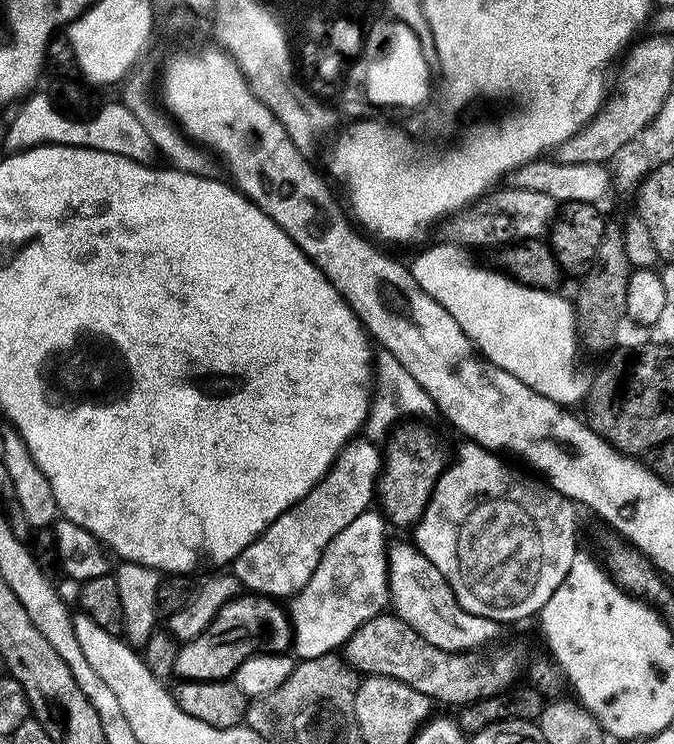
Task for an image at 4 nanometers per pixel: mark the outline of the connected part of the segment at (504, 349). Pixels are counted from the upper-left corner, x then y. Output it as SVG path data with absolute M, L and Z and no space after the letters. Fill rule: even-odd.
M438 240L438 243L424 249L410 260L410 267L418 286L426 290L451 314L462 326L464 333L492 364L513 374L536 393L564 407L576 406L572 404L579 401L581 403L587 397L590 382L587 375L584 376L583 372L578 370L576 364L578 350L580 351L580 339L573 303L569 299L567 301L560 297L559 293L544 292L518 283L503 271L490 272L478 266L466 264L464 257L454 253L457 250L457 245Z

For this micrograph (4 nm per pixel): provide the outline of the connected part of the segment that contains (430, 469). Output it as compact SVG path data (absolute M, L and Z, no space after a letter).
M408 422L397 427L389 435L382 448L382 467L380 478L376 482L378 504L389 525L397 524L404 528L415 525L430 502L437 478L443 474L446 460L436 460L436 448L442 443L440 436L435 436L420 422Z

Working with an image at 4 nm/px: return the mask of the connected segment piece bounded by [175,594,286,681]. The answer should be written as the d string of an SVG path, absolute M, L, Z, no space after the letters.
M241 594L226 606L222 606L207 632L180 644L175 675L180 676L181 681L227 680L235 677L240 663L261 647L260 639L264 636L264 628L280 628L283 624L285 627L285 617L284 620L280 617L276 604L275 599L265 598L259 594Z

